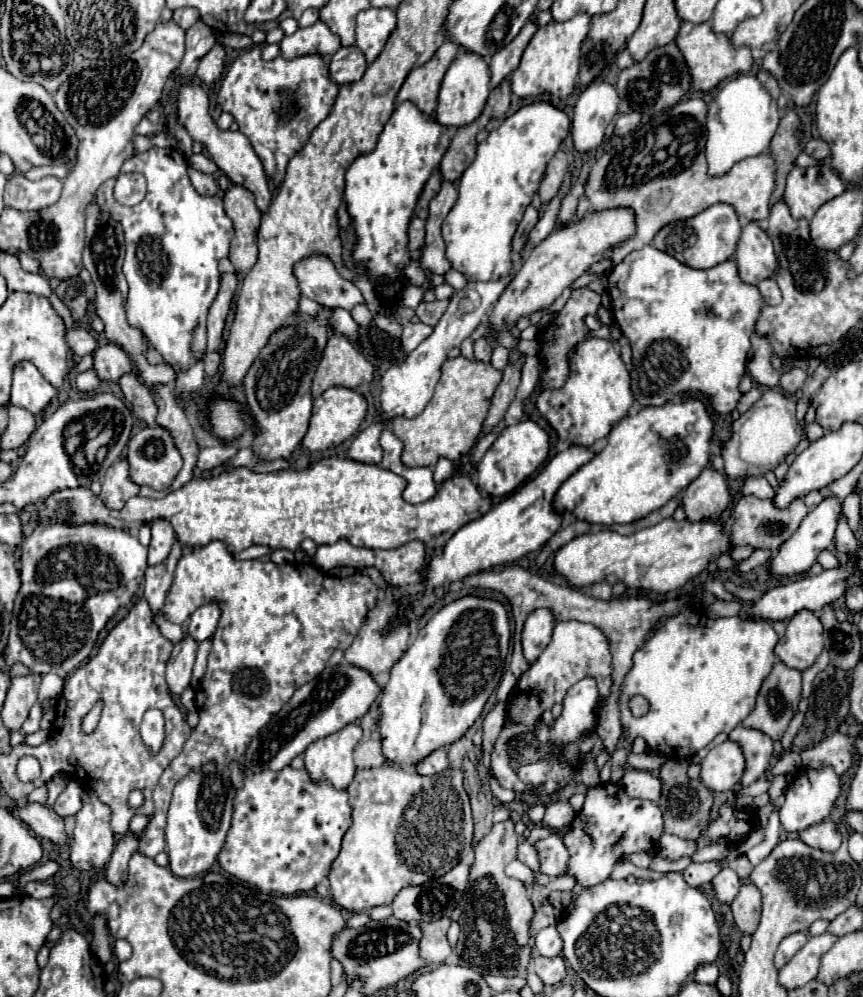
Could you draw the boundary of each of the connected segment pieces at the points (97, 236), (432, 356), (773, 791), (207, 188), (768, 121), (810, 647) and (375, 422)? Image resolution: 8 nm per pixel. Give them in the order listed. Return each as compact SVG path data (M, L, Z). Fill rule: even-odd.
M94 201L86 209L86 249L84 249L84 269L90 271L92 281L96 285L96 299L94 299L94 309L96 315L104 321L104 335L110 343L120 345L132 359L140 379L154 389L156 385L170 385L174 387L176 383L176 371L168 363L158 363L150 365L146 359L148 351L148 341L144 339L144 333L138 327L128 325L126 319L126 297L128 297L128 285L122 273L122 261L124 261L124 233L120 223L112 221L108 213L104 213Z
M506 275L504 279L492 281L492 283L480 283L480 281L470 281L464 289L456 291L450 299L450 305L438 325L434 327L434 333L422 341L406 359L402 365L394 365L382 375L382 419L390 421L392 417L406 415L406 417L416 417L418 413L424 411L426 403L430 401L434 387L440 379L440 367L448 357L448 351L452 347L460 347L460 343L470 337L470 333L482 323L482 319L488 315L492 305L498 301L502 291L508 287L512 275Z
M778 775L778 777L772 777L772 785L768 789L768 795L770 795L770 803L774 803L774 799L778 799L786 789L786 779L784 775Z
M192 167L188 169L188 177L194 185L194 189L198 191L198 195L216 195L218 193L218 183L214 179L214 175L206 175L206 173L200 173L200 171L194 171Z
M742 73L728 79L716 97L708 103L706 119L706 161L708 175L726 175L738 161L766 153L770 139L778 129L778 107L756 75Z
M800 611L790 619L784 637L774 649L774 655L786 667L804 671L814 665L822 653L822 647L824 639L820 619L812 611Z
M374 413L372 423L354 437L354 441L352 441L350 449L348 449L348 457L358 461L358 463L378 465L380 459L382 459L382 447L378 445L382 429L384 429L384 425L380 421L380 415Z

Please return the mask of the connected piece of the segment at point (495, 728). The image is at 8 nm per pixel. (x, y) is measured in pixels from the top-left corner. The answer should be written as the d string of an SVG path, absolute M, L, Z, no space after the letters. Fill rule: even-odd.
M496 701L494 709L484 717L482 723L482 762L486 769L490 765L490 753L488 751L492 751L492 745L498 739L498 733L500 733L502 725L504 725L504 717L506 717L504 707L506 707L504 701Z

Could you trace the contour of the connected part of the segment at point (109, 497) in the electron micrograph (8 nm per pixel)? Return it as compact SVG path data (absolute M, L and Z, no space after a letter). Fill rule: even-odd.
M122 457L118 459L116 463L112 463L112 467L108 467L106 475L102 477L102 493L100 497L104 499L104 503L110 507L110 509L122 509L124 503L138 495L140 491L140 485L136 485L132 479L130 479L130 467L128 467L128 459Z

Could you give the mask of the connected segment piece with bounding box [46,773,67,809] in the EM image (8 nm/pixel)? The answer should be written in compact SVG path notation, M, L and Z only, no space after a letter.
M57 773L52 777L46 784L48 789L48 799L47 799L47 806L52 809L56 799L60 795L60 793L66 787L66 780L62 776L64 774Z

